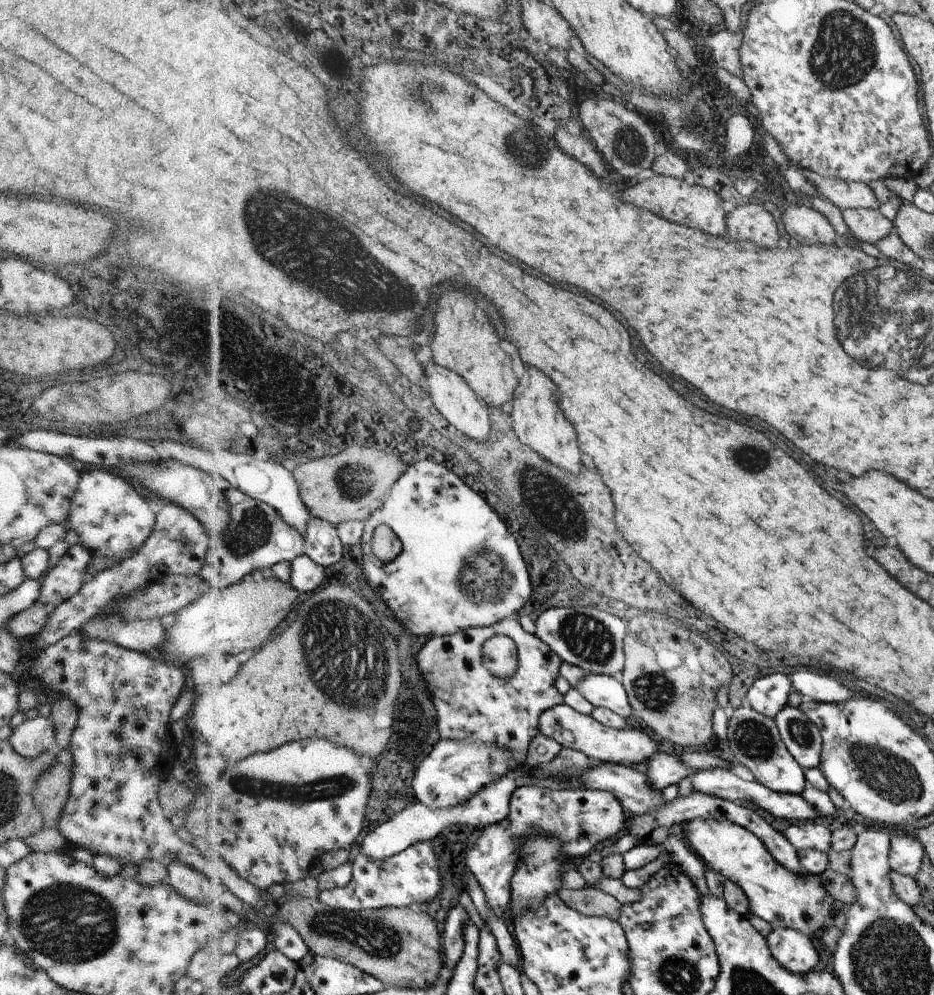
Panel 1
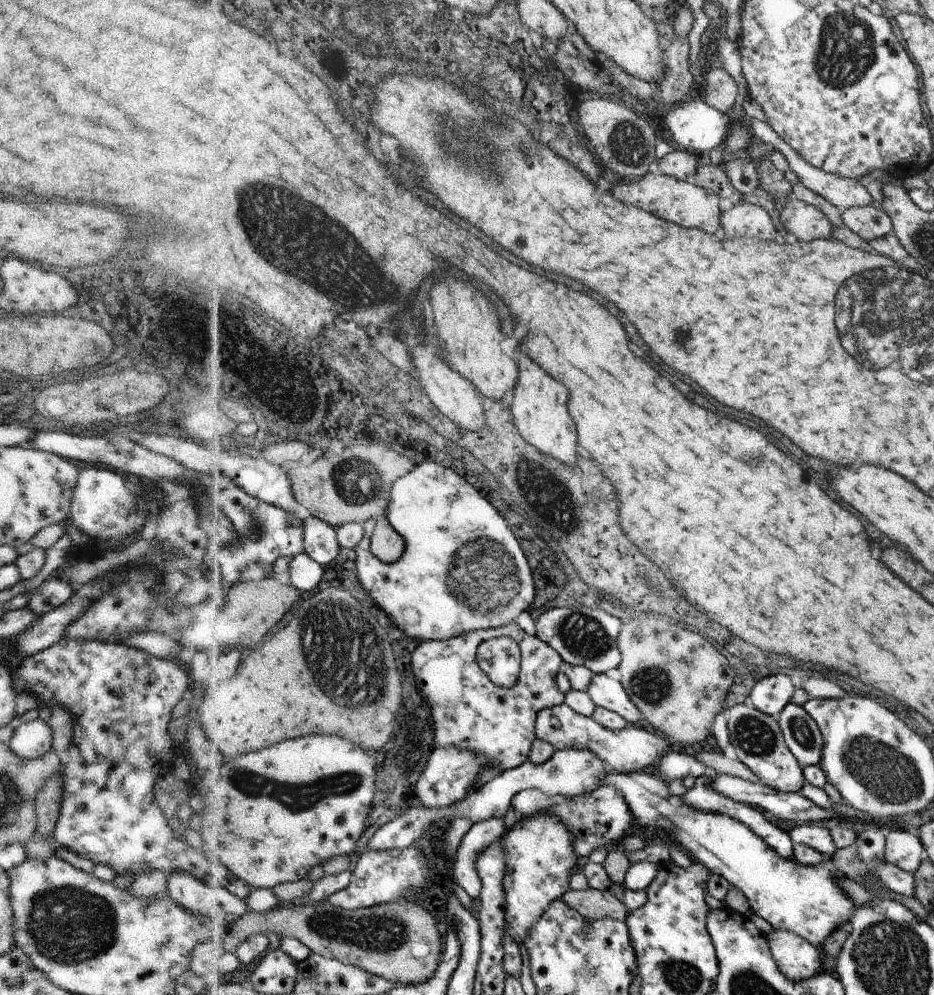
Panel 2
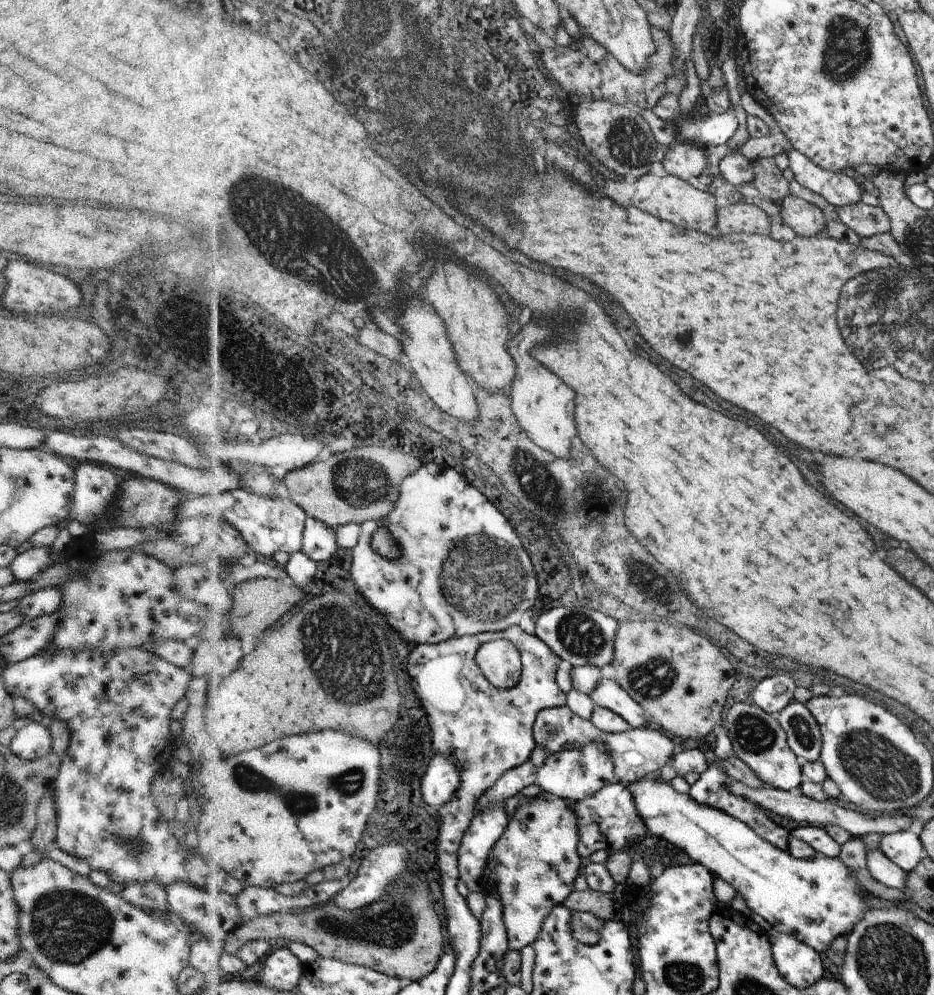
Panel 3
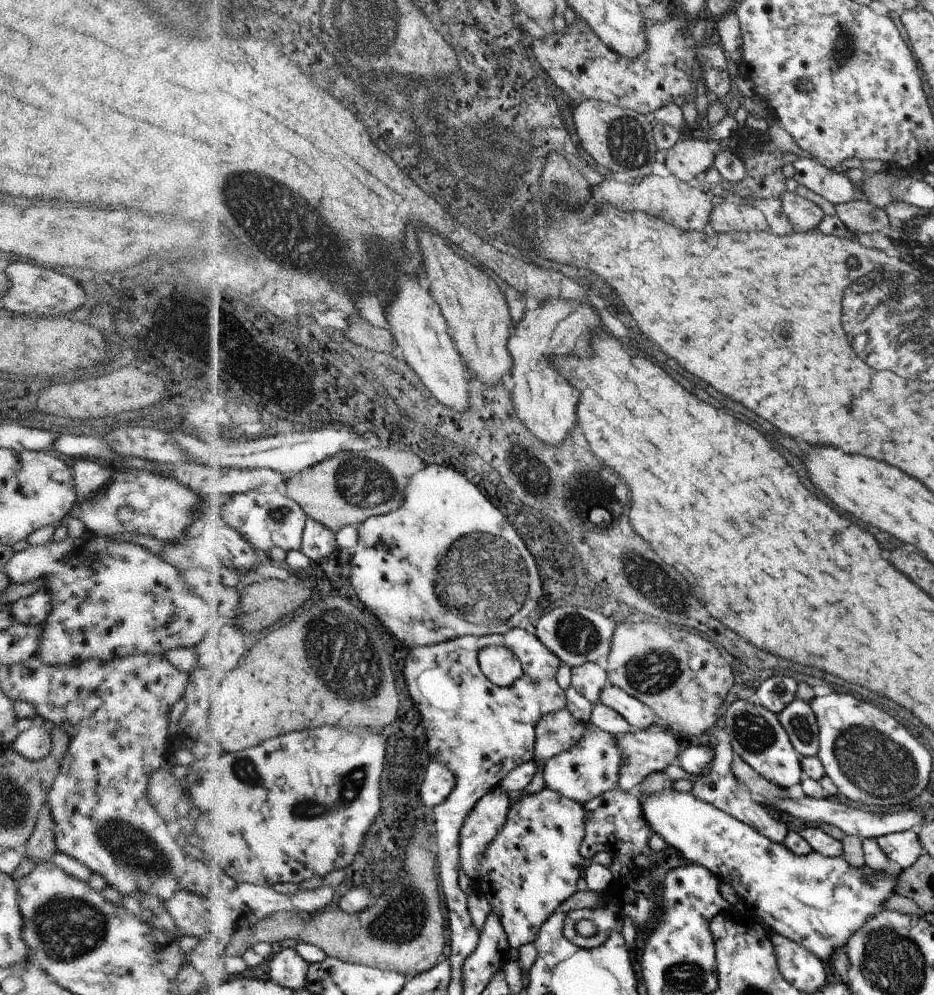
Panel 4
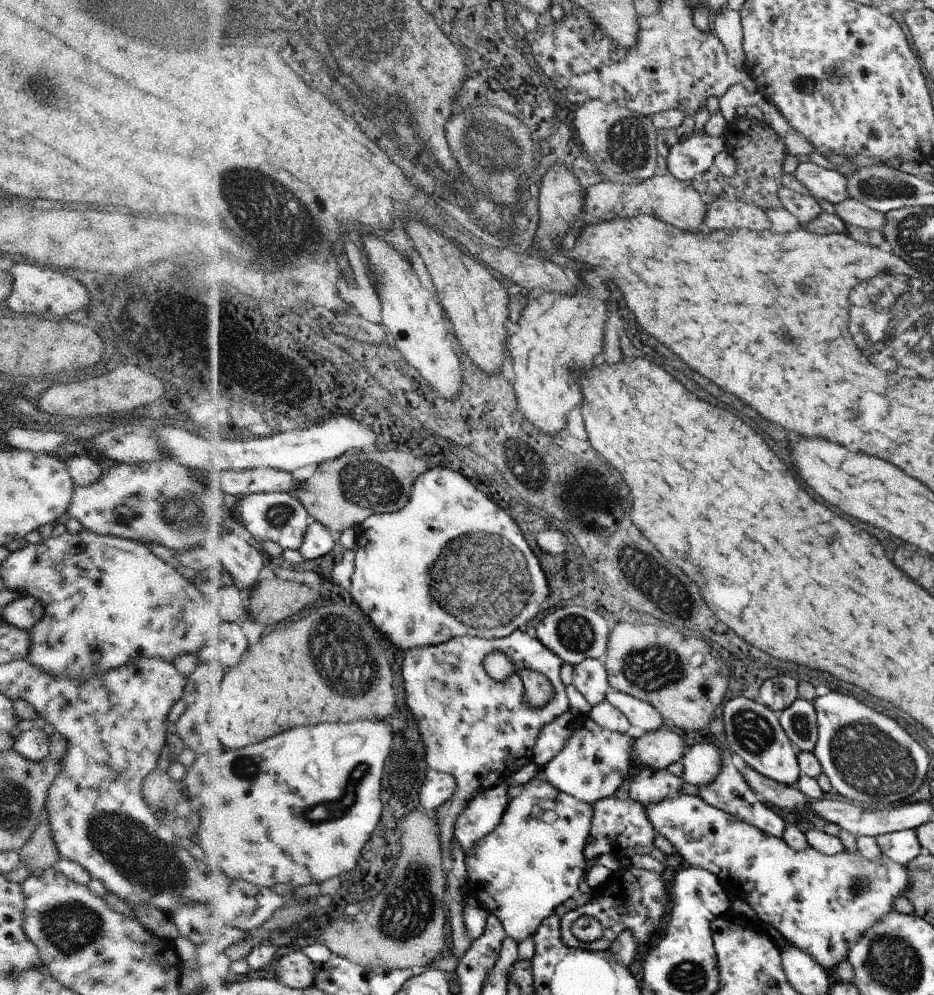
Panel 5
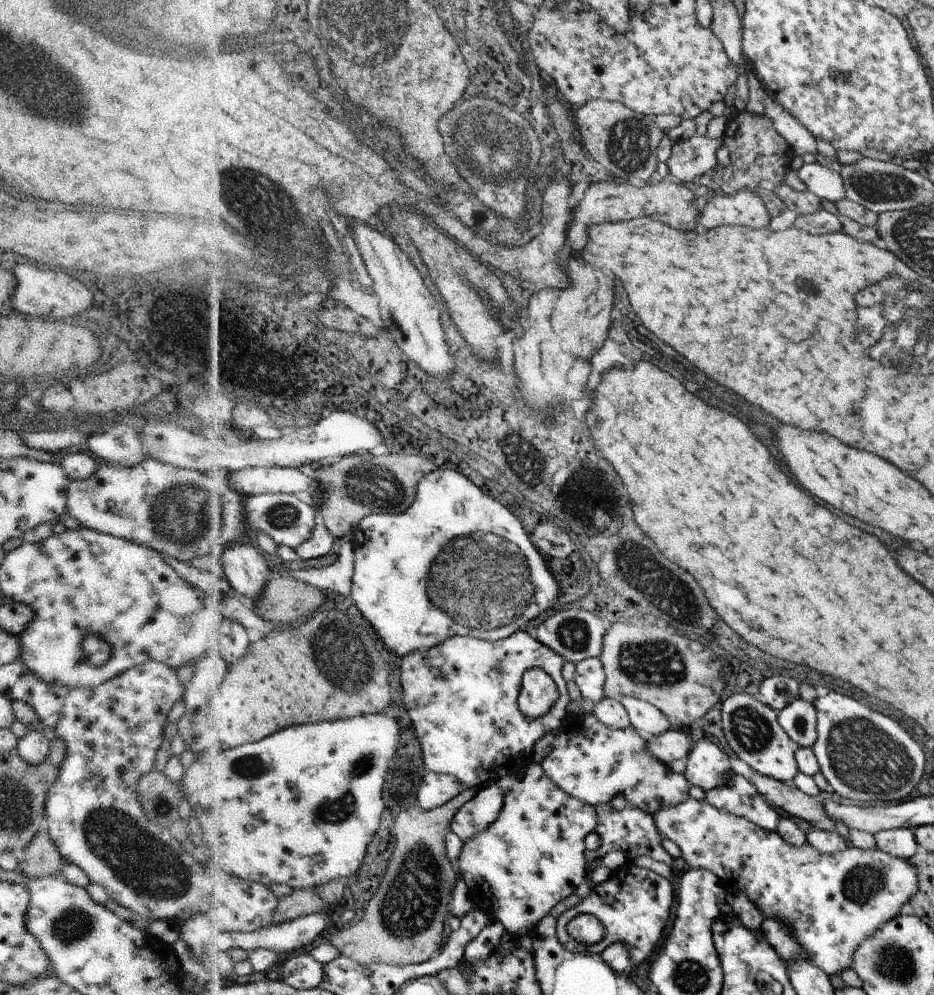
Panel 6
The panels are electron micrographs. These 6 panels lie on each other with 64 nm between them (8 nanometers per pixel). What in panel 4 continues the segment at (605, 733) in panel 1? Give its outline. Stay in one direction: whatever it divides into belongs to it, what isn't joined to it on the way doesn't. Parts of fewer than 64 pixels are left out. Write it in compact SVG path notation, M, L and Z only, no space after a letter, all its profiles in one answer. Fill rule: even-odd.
M569 710L546 714L537 724L535 762L547 762L568 750L584 736L585 723L572 716ZM650 727L646 730L618 735L618 746L622 748L622 754L626 760L622 762L618 789L626 794L635 793L640 782L654 772L663 772L670 765L675 765L678 755L684 747L684 741L676 734L671 734L668 729Z

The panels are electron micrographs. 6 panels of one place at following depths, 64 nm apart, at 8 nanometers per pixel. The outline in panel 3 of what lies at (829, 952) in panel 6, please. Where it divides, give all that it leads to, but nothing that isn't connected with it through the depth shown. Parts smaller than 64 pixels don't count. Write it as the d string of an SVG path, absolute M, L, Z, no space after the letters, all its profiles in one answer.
M648 776L625 787L630 790L638 816L642 818L650 835L668 842L672 848L675 846L680 848L694 862L713 871L716 877L731 884L749 908L756 914L760 914L772 929L801 939L806 946L817 950L818 954L826 952L836 938L848 935L854 925L862 920L866 910L871 909L865 902L865 896L873 894L852 876L850 868L839 857L830 858L817 853L814 858L808 858L808 860L794 858L790 852L780 850L778 846L772 846L753 827L749 827L733 815L706 804L698 804L689 793L678 793L670 782L666 783L662 780L656 782L653 777Z

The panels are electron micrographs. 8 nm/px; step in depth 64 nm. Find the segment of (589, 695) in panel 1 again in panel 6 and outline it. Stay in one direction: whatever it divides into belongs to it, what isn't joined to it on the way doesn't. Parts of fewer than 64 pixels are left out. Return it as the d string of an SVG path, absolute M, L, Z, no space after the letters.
M621 696L616 699L626 708L631 726L635 730L640 732L644 730L648 736L657 737L672 728L667 716L648 701L631 696Z

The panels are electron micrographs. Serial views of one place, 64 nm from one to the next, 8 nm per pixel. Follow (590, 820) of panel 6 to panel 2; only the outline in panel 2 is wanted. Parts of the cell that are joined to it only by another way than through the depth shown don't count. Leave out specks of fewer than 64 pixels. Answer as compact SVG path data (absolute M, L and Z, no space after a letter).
M540 812L517 818L514 826L501 837L506 872L502 878L506 906L505 931L516 944L522 944L530 934L534 922L542 918L554 901L570 890L570 876L578 862L574 850L574 834L570 834L564 816Z

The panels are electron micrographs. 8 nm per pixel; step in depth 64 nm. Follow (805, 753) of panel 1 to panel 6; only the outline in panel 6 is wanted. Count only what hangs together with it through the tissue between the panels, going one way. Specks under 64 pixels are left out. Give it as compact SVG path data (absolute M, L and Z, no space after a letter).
M794 701L780 712L780 723L798 748L811 747L817 738L817 712L811 702Z

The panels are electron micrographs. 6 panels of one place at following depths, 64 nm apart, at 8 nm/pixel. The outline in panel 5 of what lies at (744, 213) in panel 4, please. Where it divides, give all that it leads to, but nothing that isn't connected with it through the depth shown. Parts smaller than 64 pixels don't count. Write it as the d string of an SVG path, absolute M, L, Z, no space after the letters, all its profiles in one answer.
M719 192L709 204L704 222L712 230L732 230L732 228L768 230L771 226L764 209L754 206L752 202L728 201Z

